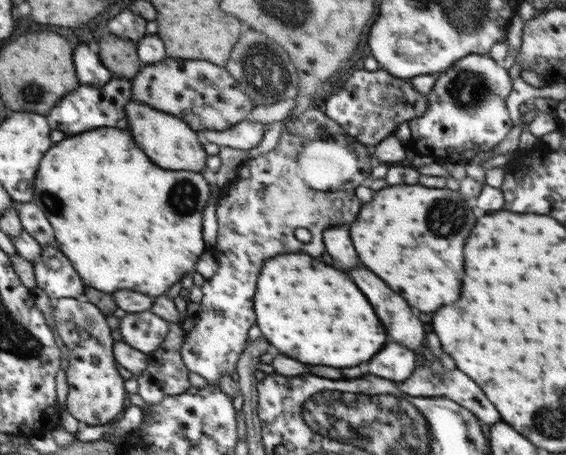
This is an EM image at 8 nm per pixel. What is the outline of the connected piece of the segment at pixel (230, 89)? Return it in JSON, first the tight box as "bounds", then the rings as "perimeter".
{"bounds":[132,58,257,132],"perimeter":[[[167,58],[161,63],[145,64],[132,81],[132,94],[135,101],[147,104],[151,108],[161,109],[163,112],[173,113],[188,122],[197,131],[213,129],[221,132],[226,128],[231,128],[237,122],[245,119],[245,116],[257,106],[245,96],[238,82],[223,66],[212,64],[207,60],[171,60],[171,58]]]}

